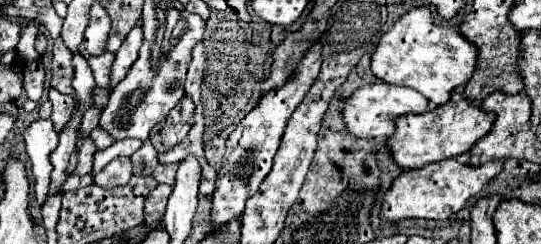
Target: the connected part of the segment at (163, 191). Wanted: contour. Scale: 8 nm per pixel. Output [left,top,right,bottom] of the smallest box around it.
[145,184,173,226]

